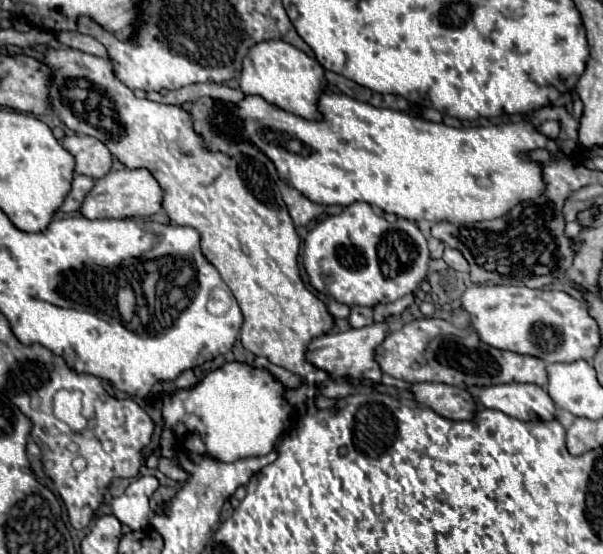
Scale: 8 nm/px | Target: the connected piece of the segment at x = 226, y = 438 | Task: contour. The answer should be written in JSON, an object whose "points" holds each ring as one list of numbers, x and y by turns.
{"points":[[237,362,225,364,223,368,205,374,205,378,191,390,177,390,173,396,163,394,159,404,163,408,165,426,171,428,183,444,187,444,185,450,211,454,223,462,233,462,249,456,265,456,273,450,277,438,281,438,291,428,291,408,283,398,283,386,273,380,267,370,255,370,247,364]]}

